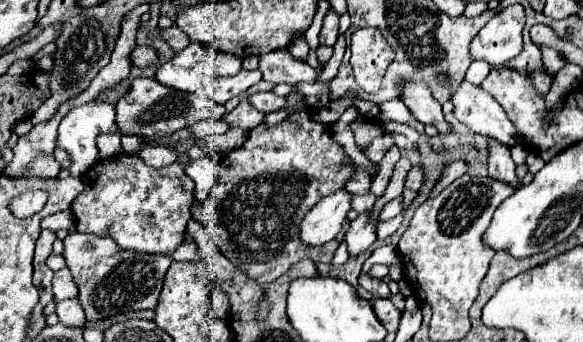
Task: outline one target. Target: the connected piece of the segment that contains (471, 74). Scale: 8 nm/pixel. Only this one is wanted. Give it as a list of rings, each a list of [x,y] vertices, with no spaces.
[[[473,61],[466,72],[465,79],[480,86],[490,72],[490,65],[484,61]]]

